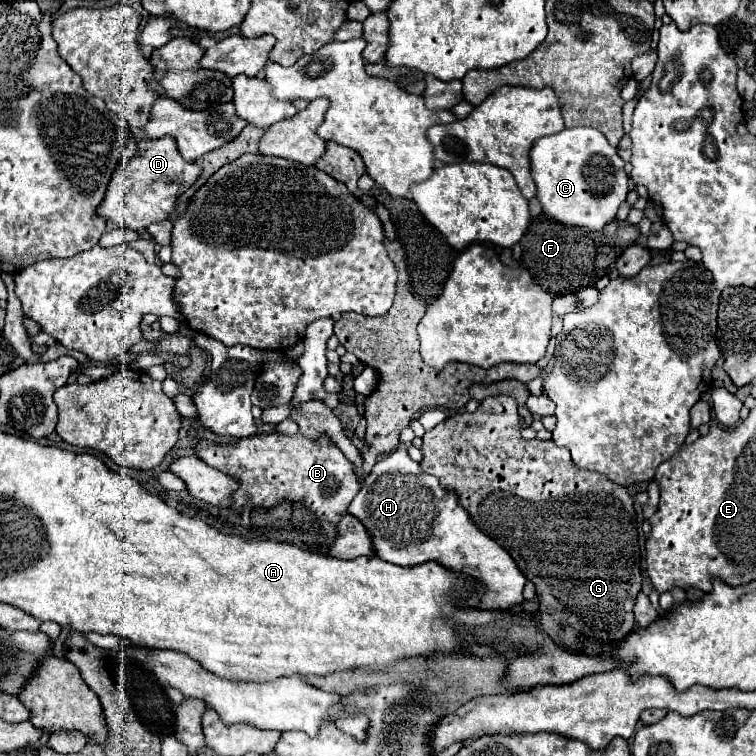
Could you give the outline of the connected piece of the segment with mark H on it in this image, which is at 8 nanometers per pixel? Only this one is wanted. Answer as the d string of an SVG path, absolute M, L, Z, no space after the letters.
M397 448L393 454L389 454L385 460L377 462L371 470L371 474L365 478L363 488L355 496L355 500L349 506L349 514L361 518L361 522L367 526L369 534L373 534L375 542L375 554L385 560L399 566L417 566L429 560L439 562L441 566L465 572L473 576L475 580L481 580L485 586L485 594L481 596L481 606L485 610L509 610L513 606L519 606L523 602L523 586L527 578L519 572L513 558L489 536L485 536L469 518L469 514L457 504L455 492L445 492L435 476L423 474L419 470L419 464L413 462L407 454L407 450Z

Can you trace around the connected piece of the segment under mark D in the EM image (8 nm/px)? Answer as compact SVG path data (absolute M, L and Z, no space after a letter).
M171 136L159 140L139 140L135 154L137 156L129 158L121 164L121 168L113 172L111 182L107 186L107 194L99 204L97 214L141 232L149 224L163 222L169 218L177 196L183 194L197 180L201 168L195 162L183 160Z

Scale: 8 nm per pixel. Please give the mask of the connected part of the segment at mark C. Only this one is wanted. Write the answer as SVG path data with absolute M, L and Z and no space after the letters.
M565 128L553 136L539 138L531 146L529 158L543 214L561 224L603 230L627 198L629 176L623 170L625 162L619 158L617 148L595 128Z

